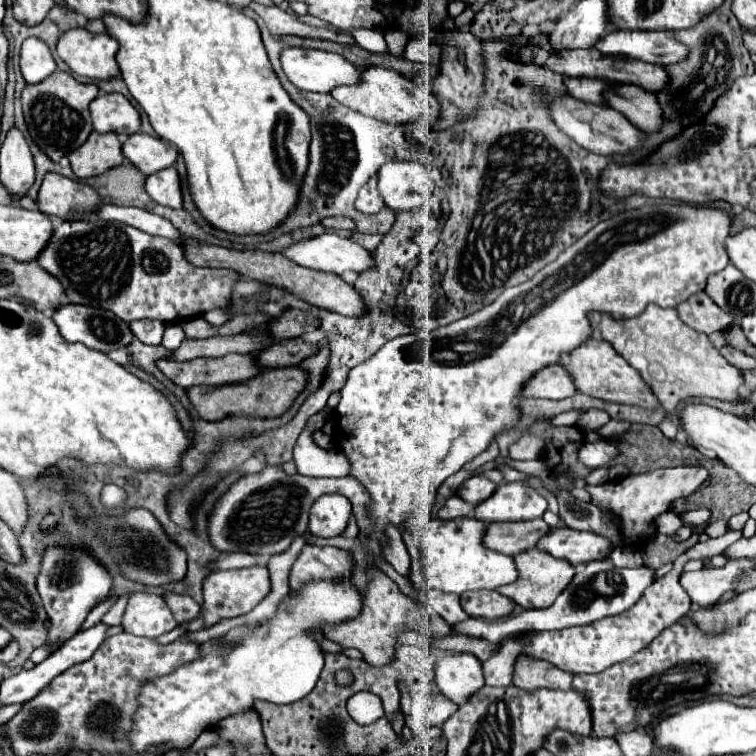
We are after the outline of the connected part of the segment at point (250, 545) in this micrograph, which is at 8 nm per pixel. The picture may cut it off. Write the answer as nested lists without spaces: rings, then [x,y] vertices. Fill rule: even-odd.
[[[280,464],[266,466],[258,474],[246,474],[236,480],[228,492],[224,492],[212,512],[208,514],[208,538],[210,544],[220,552],[246,552],[254,556],[270,558],[274,554],[286,552],[298,536],[308,530],[308,514],[312,504],[324,494],[344,494],[352,506],[356,522],[362,524],[362,532],[376,538],[380,542],[382,556],[396,568],[398,574],[408,576],[410,572],[410,556],[402,542],[400,530],[394,524],[386,524],[384,530],[378,530],[372,512],[370,512],[370,496],[368,490],[358,484],[354,476],[344,478],[310,478],[302,474],[288,476]]]

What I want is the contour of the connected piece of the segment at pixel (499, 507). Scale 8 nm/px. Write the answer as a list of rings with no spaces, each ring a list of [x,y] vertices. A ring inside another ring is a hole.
[[[506,482],[484,502],[474,506],[474,518],[484,522],[534,520],[546,512],[546,500],[524,482]]]

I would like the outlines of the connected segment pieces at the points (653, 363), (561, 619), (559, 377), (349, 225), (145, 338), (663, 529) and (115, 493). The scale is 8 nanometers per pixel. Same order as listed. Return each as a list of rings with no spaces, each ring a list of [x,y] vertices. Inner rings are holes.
[[[648,304],[636,320],[612,320],[612,316],[604,316],[604,312],[592,312],[592,328],[640,372],[668,414],[688,396],[712,396],[722,400],[736,400],[740,396],[742,378],[738,368],[728,364],[706,334],[688,328],[674,308]]]
[[[594,560],[590,564],[584,564],[574,580],[564,588],[564,592],[556,598],[556,602],[550,608],[540,608],[540,610],[524,610],[518,616],[510,616],[500,622],[486,622],[486,620],[472,620],[466,618],[462,624],[452,626],[460,634],[468,636],[482,636],[494,644],[502,644],[506,638],[524,632],[524,630],[562,630],[570,626],[580,626],[580,624],[590,624],[594,620],[606,618],[606,616],[616,616],[620,612],[626,612],[640,600],[644,590],[656,582],[656,570],[642,566],[642,568],[616,568],[610,560]]]
[[[548,366],[536,372],[528,384],[524,384],[524,392],[520,392],[520,398],[550,398],[560,400],[574,394],[574,384],[568,376],[568,372],[560,366]]]
[[[328,216],[322,220],[322,226],[326,228],[346,228],[346,230],[356,230],[356,222],[346,216]]]
[[[134,320],[130,322],[130,330],[144,344],[160,344],[164,324],[158,320]]]
[[[664,512],[654,522],[656,522],[656,530],[660,534],[674,534],[682,526],[678,514],[674,514],[674,512]]]
[[[106,484],[102,488],[102,494],[100,494],[100,500],[102,500],[106,510],[120,508],[120,504],[124,504],[126,498],[128,498],[128,494],[120,486],[116,486],[116,484]]]

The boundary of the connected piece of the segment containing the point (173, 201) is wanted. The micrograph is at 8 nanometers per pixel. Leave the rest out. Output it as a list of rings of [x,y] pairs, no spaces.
[[[174,166],[164,168],[156,174],[150,174],[146,178],[146,192],[154,202],[162,206],[182,208],[182,188],[180,188],[178,170]]]

